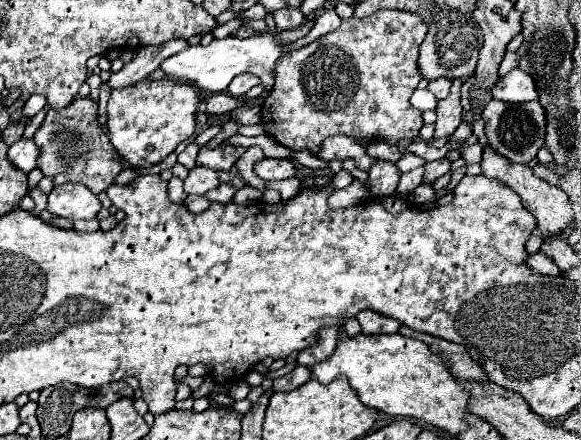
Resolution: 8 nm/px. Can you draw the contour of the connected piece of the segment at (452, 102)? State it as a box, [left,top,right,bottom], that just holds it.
[435,80,461,138]

